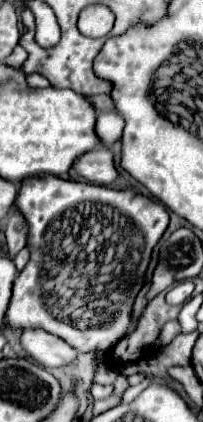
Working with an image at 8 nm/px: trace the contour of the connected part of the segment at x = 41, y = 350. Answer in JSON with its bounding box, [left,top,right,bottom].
[21,328,75,366]

